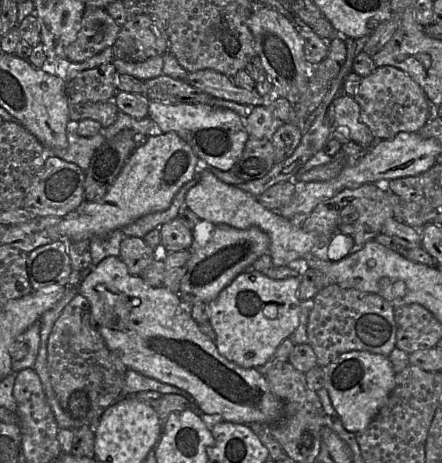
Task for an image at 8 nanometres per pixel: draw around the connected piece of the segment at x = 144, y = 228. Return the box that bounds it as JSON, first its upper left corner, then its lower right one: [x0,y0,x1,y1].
[120,178,197,238]

